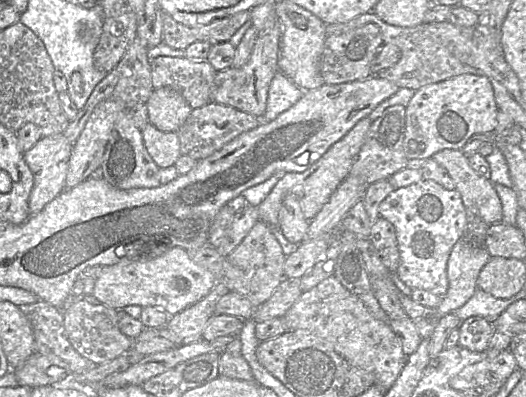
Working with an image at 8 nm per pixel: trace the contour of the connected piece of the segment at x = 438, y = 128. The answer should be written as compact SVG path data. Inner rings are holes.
M466 73L423 86L415 91L414 96L406 106L404 152L410 160L426 160L444 149L461 150L474 134L494 134L498 110L493 86L486 76ZM410 140L424 144L424 149L421 152L412 150L409 144Z

